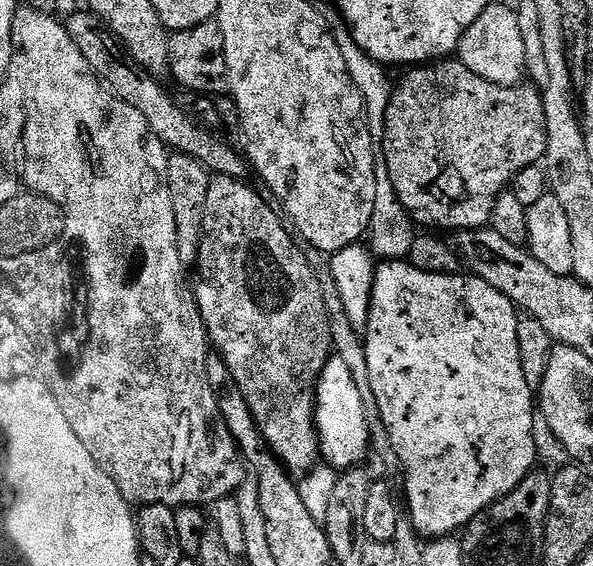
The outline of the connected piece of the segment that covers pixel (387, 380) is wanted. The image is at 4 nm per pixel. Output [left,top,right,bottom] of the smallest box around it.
[364,259,538,540]

